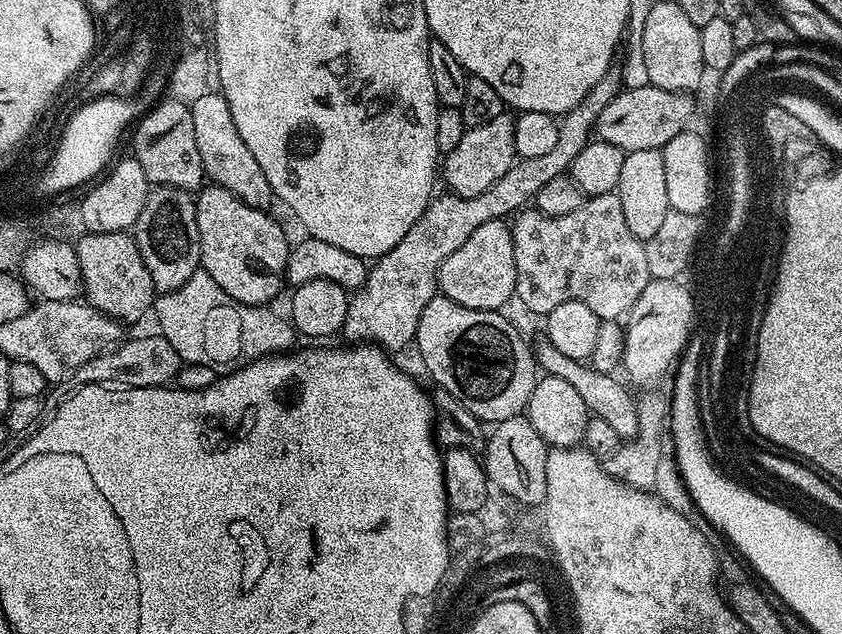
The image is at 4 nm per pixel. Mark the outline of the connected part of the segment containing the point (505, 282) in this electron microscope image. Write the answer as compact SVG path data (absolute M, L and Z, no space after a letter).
M503 219L478 227L450 258L442 262L439 291L467 308L487 312L503 309L503 304L513 299L515 290L516 263L512 230Z

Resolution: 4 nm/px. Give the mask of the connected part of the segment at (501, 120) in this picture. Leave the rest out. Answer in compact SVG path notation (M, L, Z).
M505 114L490 118L490 122L482 126L465 128L462 142L458 142L458 146L454 146L442 160L442 180L448 183L447 191L462 198L474 198L498 182L518 159L514 146L515 125L515 119Z

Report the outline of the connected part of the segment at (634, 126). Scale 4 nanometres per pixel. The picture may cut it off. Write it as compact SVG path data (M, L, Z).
M653 84L641 89L620 90L617 96L598 116L595 135L599 139L618 146L625 154L634 150L661 150L674 138L674 134L689 127L688 119L692 116L693 97L686 92L671 92L655 88Z

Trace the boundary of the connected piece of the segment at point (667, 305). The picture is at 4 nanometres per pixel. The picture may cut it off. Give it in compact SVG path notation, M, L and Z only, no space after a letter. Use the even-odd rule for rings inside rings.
M655 279L649 280L638 302L634 302L632 311L626 317L622 372L633 385L636 383L638 387L644 388L640 390L651 389L648 387L658 383L669 371L668 376L680 360L690 340L688 335L694 332L691 320L694 309L691 304L692 301L684 296L676 281Z

